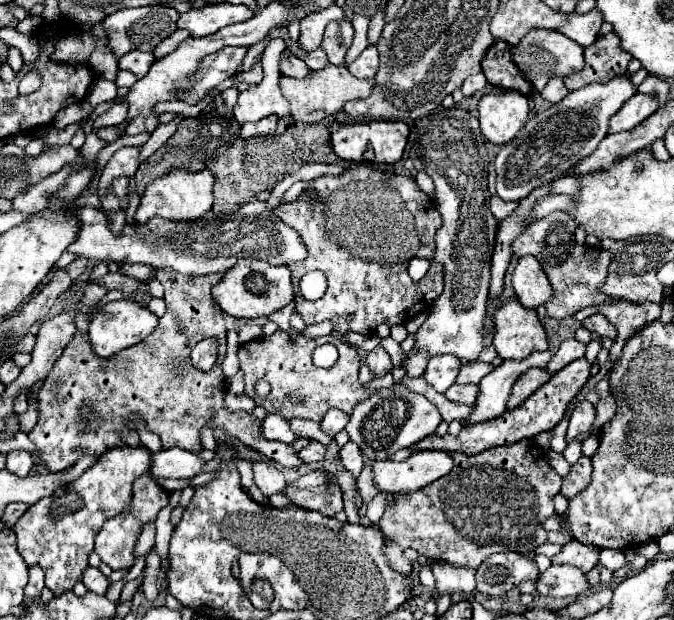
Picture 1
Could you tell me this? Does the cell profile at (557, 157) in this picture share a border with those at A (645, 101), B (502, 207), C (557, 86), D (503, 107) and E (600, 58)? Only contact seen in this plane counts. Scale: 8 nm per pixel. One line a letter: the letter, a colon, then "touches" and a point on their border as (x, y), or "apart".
A: touches (617, 112)
B: touches (505, 200)
C: touches (562, 99)
D: touches (515, 136)
E: touches (598, 83)

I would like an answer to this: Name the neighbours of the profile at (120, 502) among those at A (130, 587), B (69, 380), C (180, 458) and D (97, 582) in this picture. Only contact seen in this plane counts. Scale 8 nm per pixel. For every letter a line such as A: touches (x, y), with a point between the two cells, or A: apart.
A: apart
B: touches (113, 447)
C: touches (150, 462)
D: touches (83, 572)

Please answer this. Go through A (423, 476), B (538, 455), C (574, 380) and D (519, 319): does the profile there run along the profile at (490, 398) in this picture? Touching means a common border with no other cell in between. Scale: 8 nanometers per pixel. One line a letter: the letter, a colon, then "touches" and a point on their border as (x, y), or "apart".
A: apart
B: apart
C: touches (484, 421)
D: touches (527, 356)

